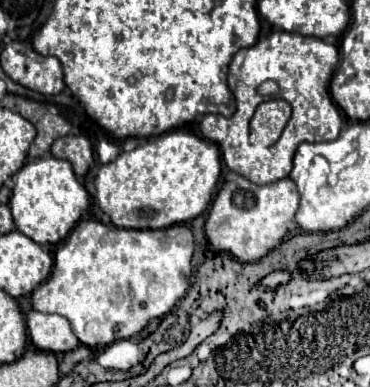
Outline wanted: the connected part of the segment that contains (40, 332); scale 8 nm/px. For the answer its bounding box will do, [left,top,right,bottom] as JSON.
[26,312,80,352]

